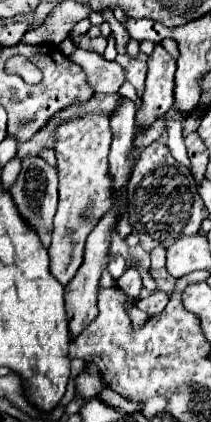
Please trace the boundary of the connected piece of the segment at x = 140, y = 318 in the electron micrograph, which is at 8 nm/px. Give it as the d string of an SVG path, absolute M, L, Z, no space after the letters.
M128 302L128 304L124 306L124 308L126 308L126 314L130 316L130 322L134 324L134 328L142 328L142 326L144 326L144 324L148 322L148 320L146 320L148 316L146 316L146 314L144 314L142 310L138 310L138 308L134 308L134 306L130 304L130 302Z

